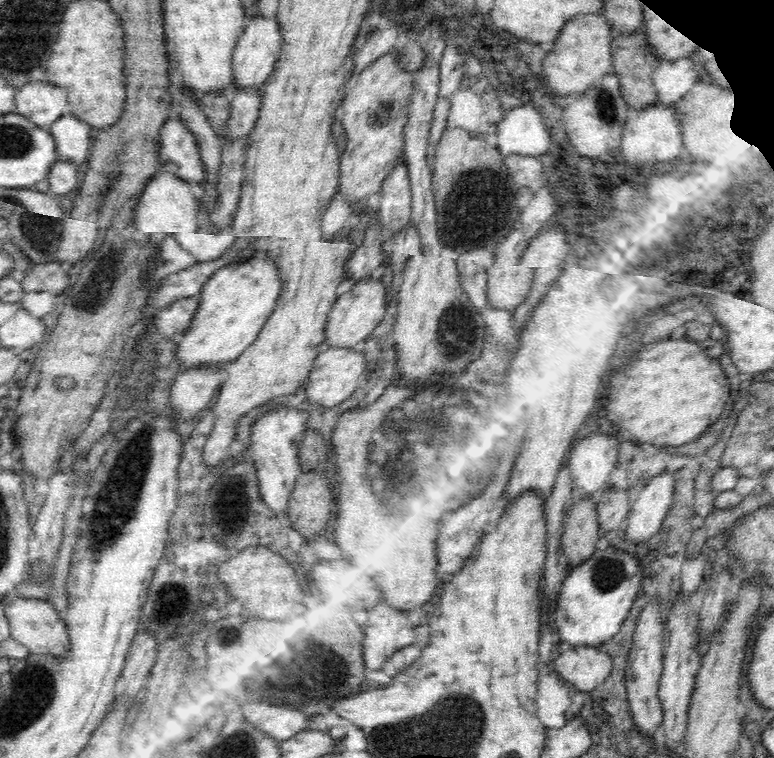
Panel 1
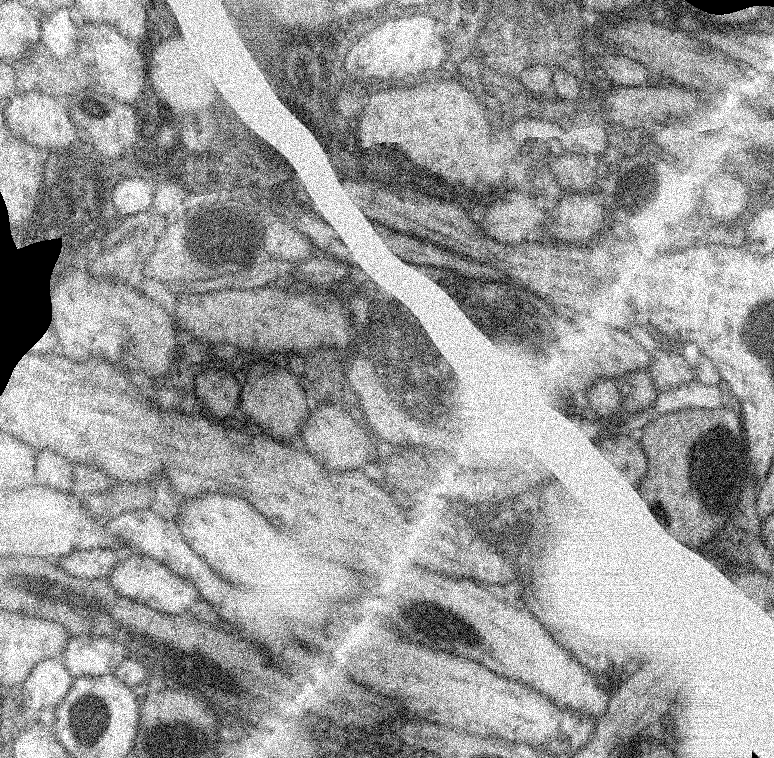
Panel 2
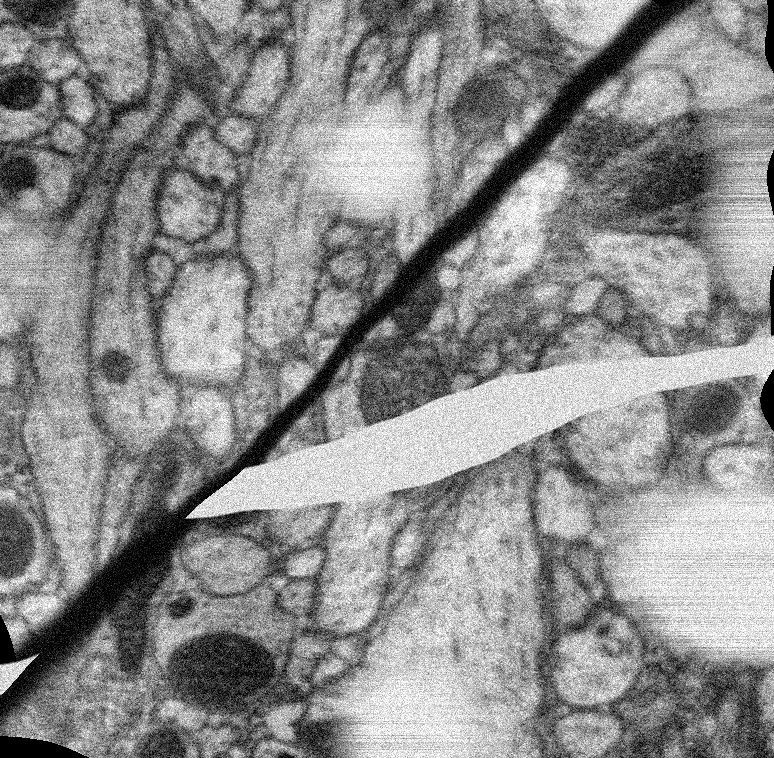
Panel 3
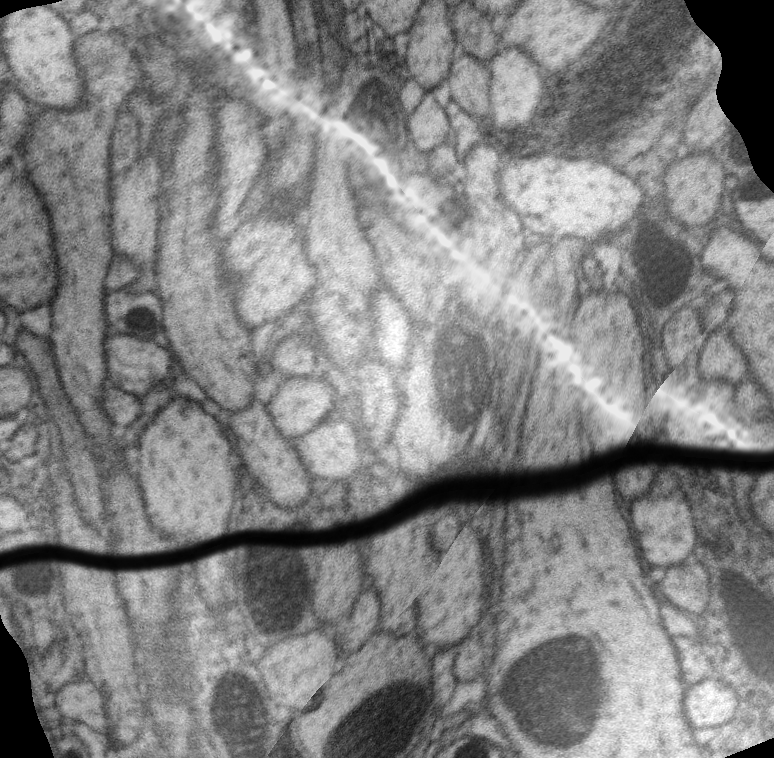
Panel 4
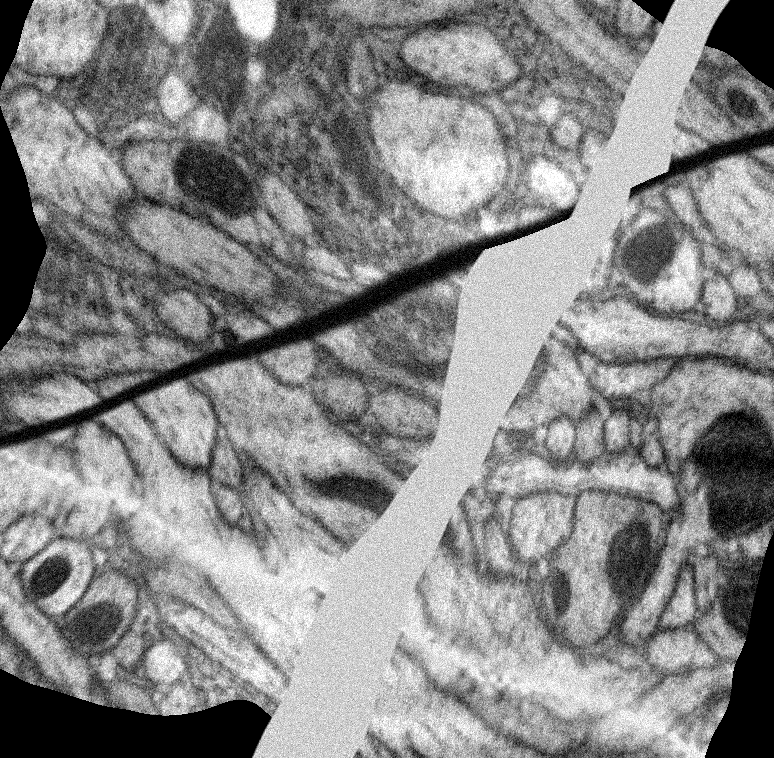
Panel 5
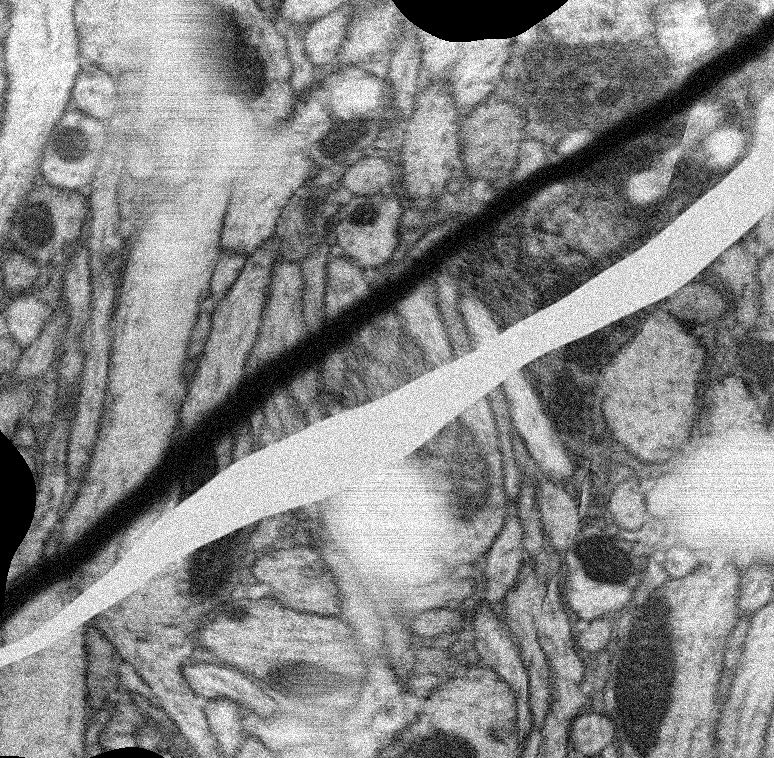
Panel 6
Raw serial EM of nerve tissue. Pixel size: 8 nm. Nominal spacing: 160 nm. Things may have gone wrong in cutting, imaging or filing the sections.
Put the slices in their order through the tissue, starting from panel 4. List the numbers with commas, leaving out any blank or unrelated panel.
4, 3, 1, 2, 5, 6

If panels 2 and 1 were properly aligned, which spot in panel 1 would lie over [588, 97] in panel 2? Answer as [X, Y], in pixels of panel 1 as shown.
[703, 523]

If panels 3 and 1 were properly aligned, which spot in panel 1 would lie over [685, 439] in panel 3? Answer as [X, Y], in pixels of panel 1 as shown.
[730, 414]

